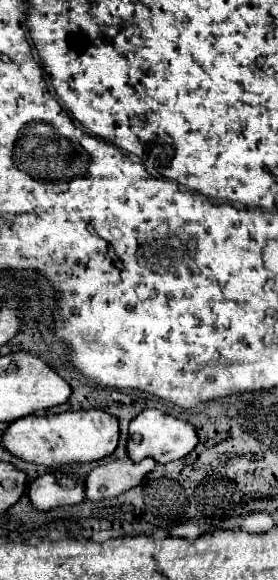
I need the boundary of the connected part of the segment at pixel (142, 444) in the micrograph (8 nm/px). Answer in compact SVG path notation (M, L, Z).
M144 409L132 423L130 423L130 439L128 439L128 455L134 461L144 457L154 457L158 463L168 463L174 459L182 459L188 455L198 443L196 429L190 421L172 417L162 413L160 409Z

